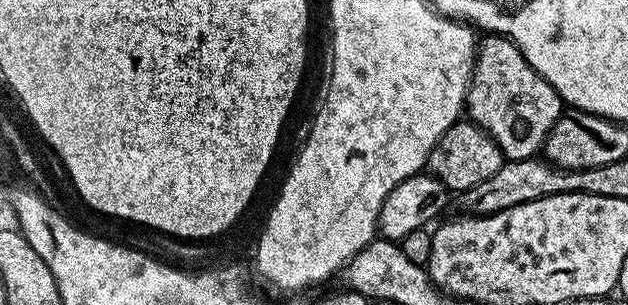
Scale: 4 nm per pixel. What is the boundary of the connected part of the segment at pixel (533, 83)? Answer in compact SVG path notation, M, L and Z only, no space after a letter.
M488 34L478 48L476 70L472 74L472 85L468 88L466 112L473 124L484 129L484 133L500 145L508 160L531 160L544 147L544 139L562 115L562 101L559 94L526 62L520 48L507 36Z

